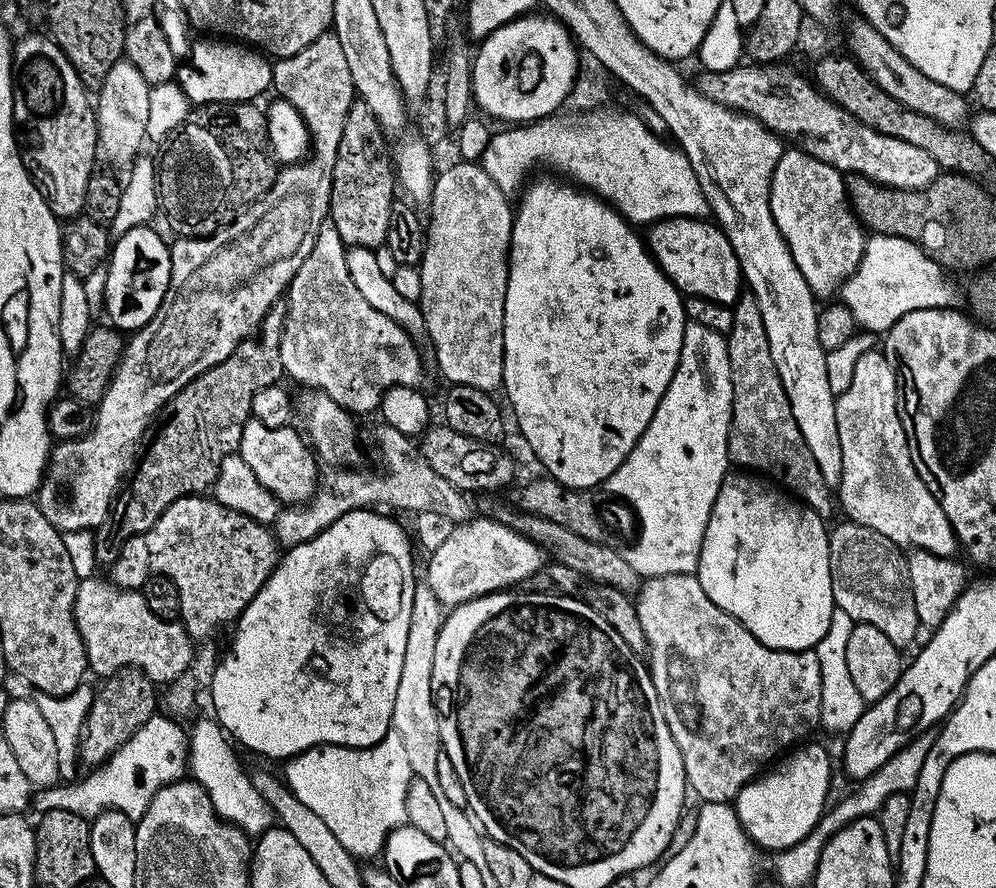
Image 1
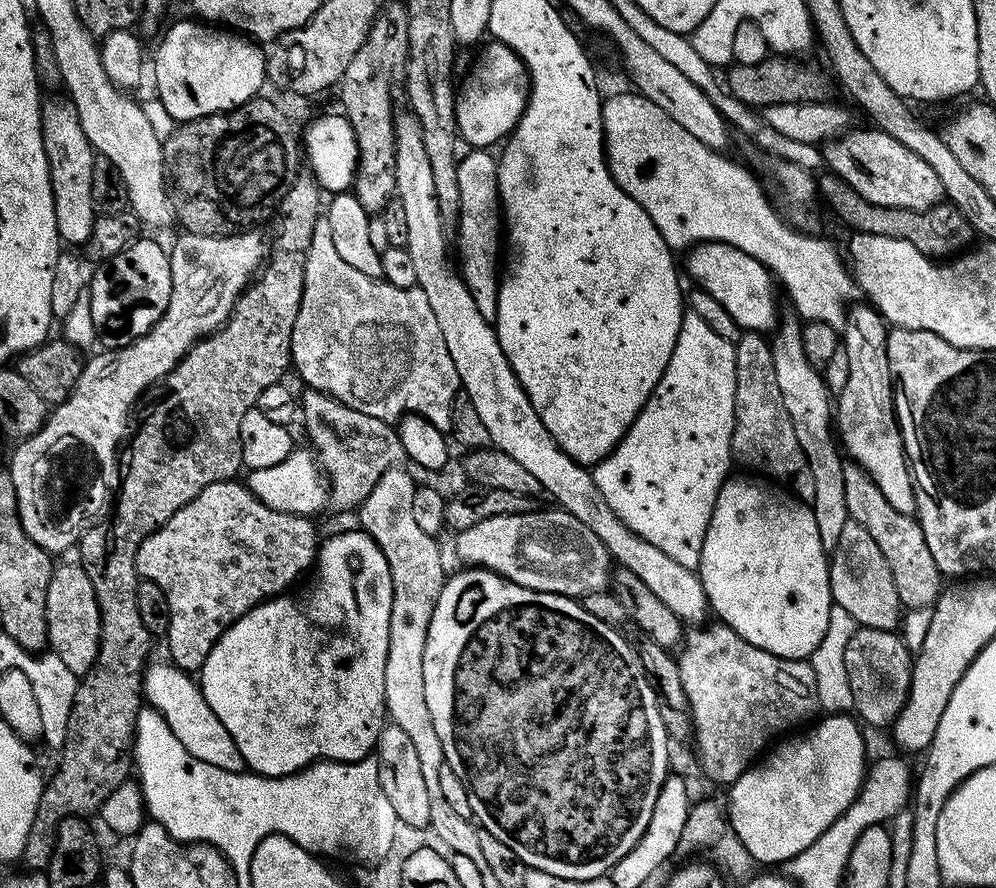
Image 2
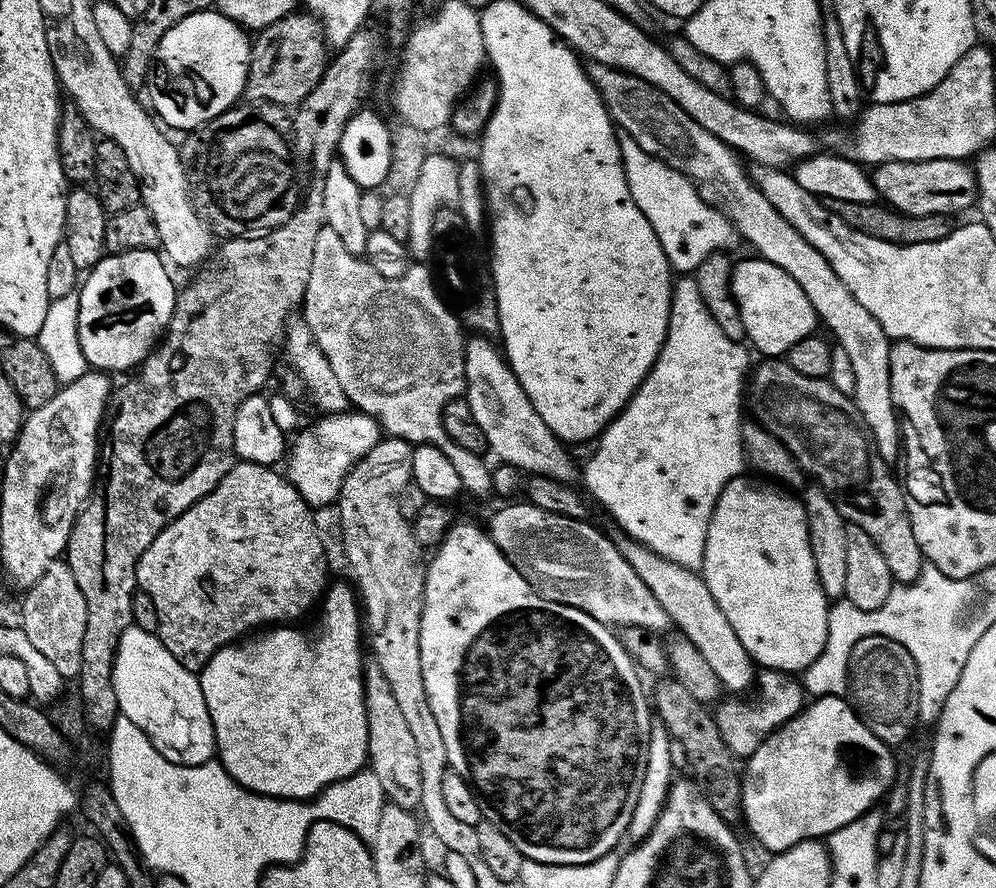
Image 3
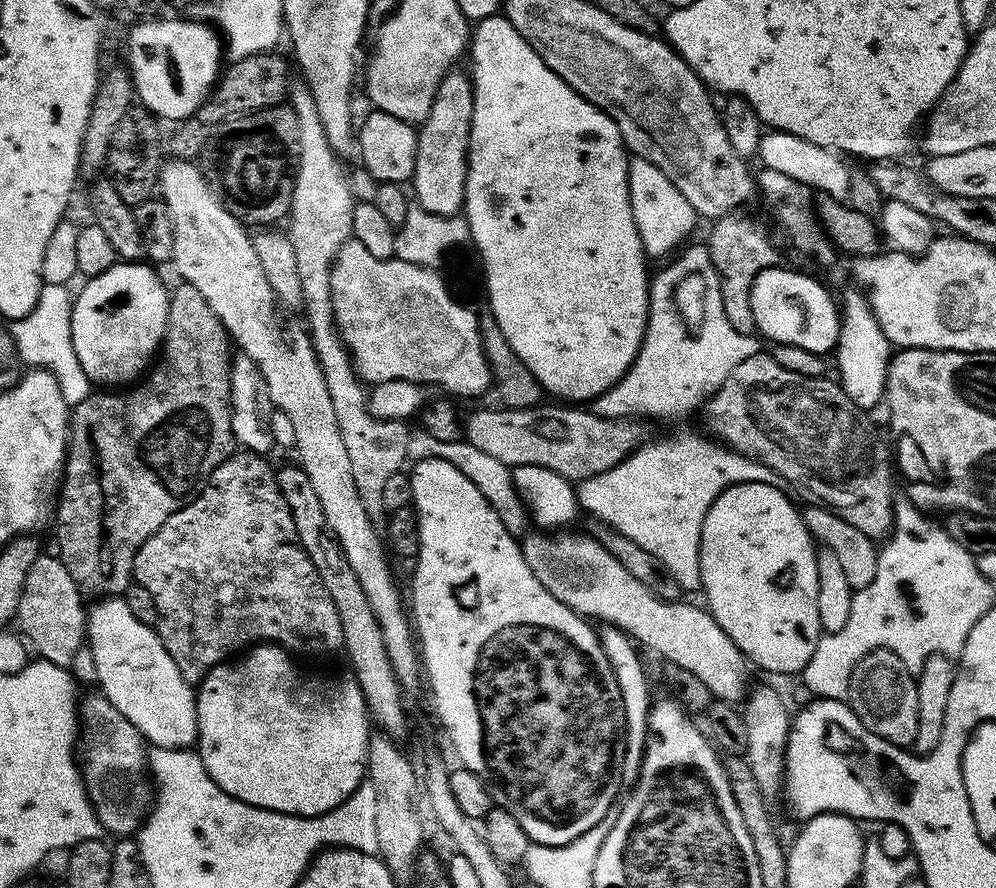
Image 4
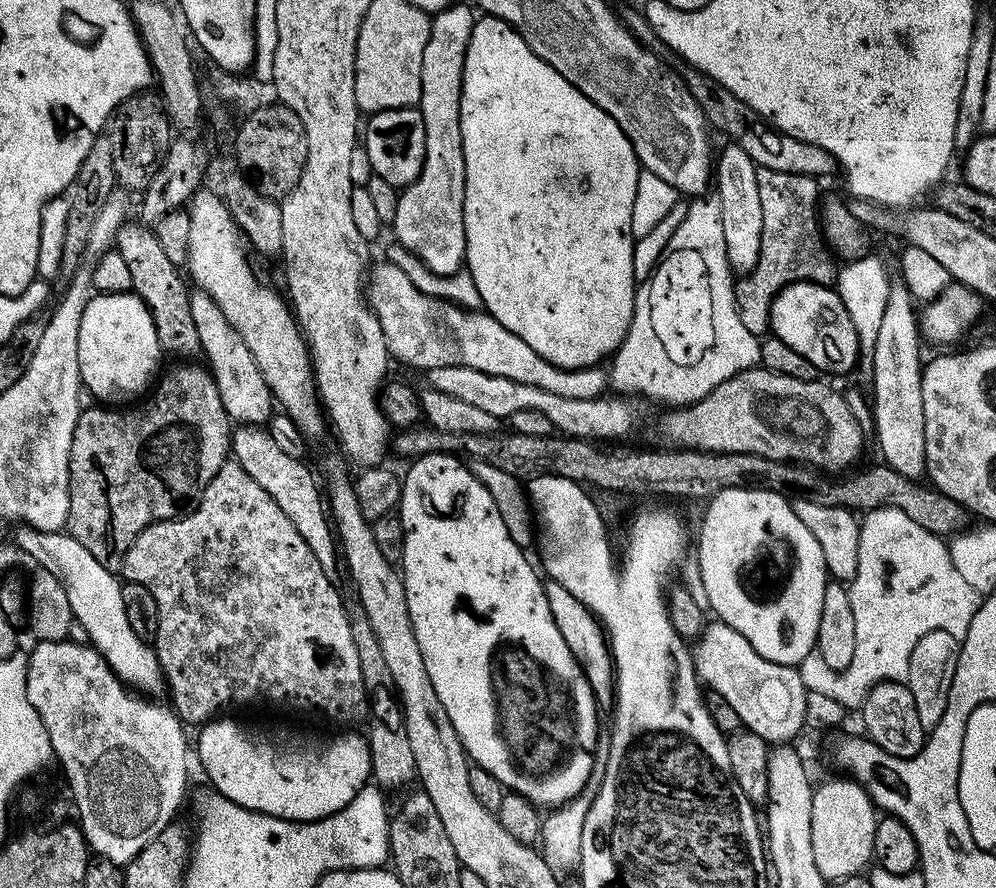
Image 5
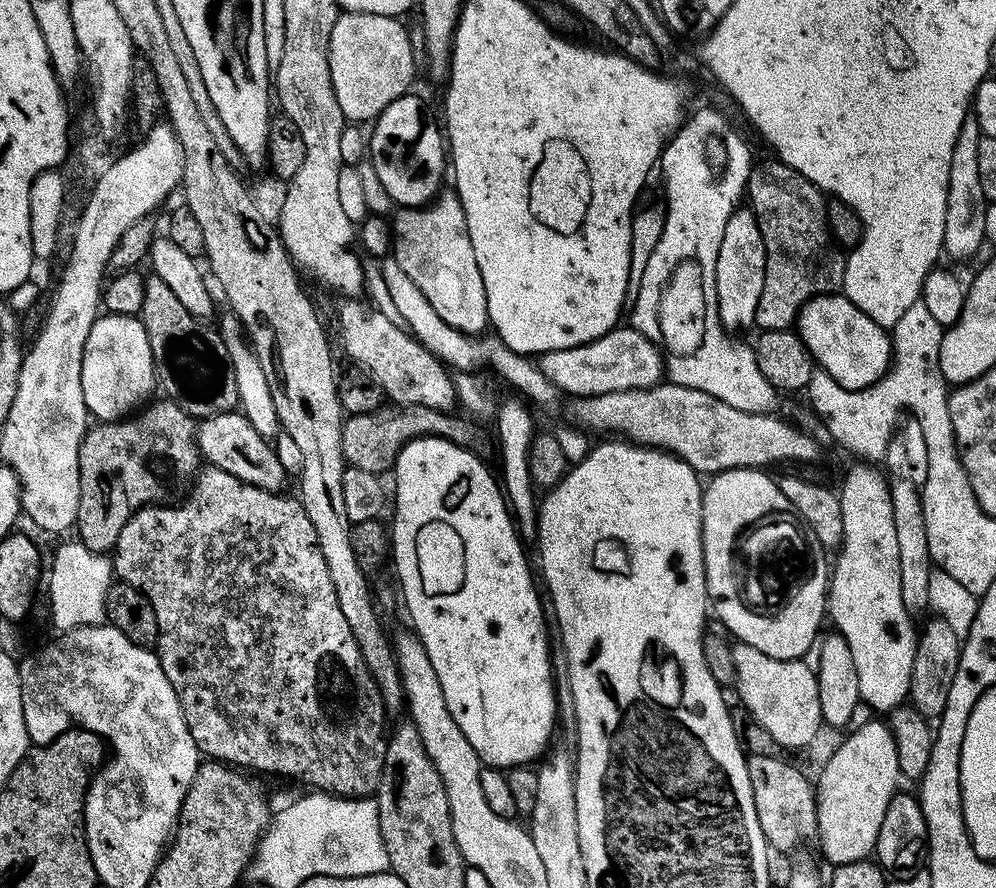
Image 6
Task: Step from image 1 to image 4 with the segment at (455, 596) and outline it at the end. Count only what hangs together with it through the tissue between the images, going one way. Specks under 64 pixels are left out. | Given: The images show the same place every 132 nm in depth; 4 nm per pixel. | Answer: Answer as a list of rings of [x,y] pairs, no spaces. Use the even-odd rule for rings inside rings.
[[[532,530],[522,540],[526,566],[530,566],[534,578],[538,578],[558,602],[573,608],[579,616],[620,628],[637,645],[645,644],[650,651],[665,656],[663,659],[667,663],[690,670],[690,674],[706,682],[717,701],[740,702],[745,699],[750,688],[749,661],[724,633],[722,626],[718,626],[711,612],[701,605],[700,609],[696,604],[660,600],[591,534],[579,536],[568,531],[572,530],[556,530],[551,534]]]

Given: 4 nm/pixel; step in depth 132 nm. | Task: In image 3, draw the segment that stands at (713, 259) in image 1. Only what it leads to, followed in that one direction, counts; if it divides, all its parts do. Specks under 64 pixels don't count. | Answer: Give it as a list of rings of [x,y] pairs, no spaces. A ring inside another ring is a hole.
[[[751,258],[735,265],[732,270],[732,293],[742,314],[742,326],[747,343],[757,348],[764,358],[780,358],[802,338],[813,335],[818,328],[818,317],[810,298],[786,270],[774,262]]]

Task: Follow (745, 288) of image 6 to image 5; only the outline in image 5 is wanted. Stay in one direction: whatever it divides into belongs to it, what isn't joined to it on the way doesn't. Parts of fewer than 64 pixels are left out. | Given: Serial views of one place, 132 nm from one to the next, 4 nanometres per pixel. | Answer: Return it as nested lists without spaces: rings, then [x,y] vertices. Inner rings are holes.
[[[728,142],[725,148],[719,149],[718,157],[714,162],[714,199],[720,208],[720,217],[722,218],[722,238],[726,238],[726,258],[728,265],[732,267],[733,273],[747,274],[754,270],[758,262],[758,254],[762,246],[762,194],[758,194],[758,174],[757,166],[742,150],[742,146]]]

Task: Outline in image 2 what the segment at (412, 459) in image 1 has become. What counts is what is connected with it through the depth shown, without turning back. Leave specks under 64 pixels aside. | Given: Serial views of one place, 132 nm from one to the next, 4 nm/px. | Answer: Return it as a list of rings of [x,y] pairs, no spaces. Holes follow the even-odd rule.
[[[308,390],[305,393],[299,397],[298,412],[302,418],[304,415],[307,443],[314,449],[327,479],[330,504],[336,508],[359,509],[370,490],[374,490],[378,478],[405,459],[400,433],[389,421],[370,418],[370,414],[362,414],[362,410],[354,410],[325,392]]]

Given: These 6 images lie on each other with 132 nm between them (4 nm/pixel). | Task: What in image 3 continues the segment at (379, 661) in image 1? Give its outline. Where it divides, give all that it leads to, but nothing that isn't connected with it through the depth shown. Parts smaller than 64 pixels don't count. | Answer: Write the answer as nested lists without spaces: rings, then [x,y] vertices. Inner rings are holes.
[[[348,583],[349,585],[334,584],[325,591],[322,603],[318,608],[320,617],[317,618],[316,625],[305,636],[302,629],[296,628],[300,626],[272,626],[259,634],[249,635],[239,642],[219,648],[204,663],[203,668],[199,669],[198,677],[202,695],[206,700],[206,710],[209,712],[210,721],[214,726],[215,755],[218,757],[218,763],[230,774],[230,778],[234,778],[242,787],[250,792],[257,792],[260,796],[273,796],[279,800],[311,800],[312,797],[319,796],[334,782],[338,782],[342,778],[350,778],[356,772],[361,771],[368,759],[368,723],[366,722],[366,702],[364,701],[364,666],[366,663],[364,650],[366,654],[366,648],[365,645],[364,648],[360,645],[362,604],[351,583]]]

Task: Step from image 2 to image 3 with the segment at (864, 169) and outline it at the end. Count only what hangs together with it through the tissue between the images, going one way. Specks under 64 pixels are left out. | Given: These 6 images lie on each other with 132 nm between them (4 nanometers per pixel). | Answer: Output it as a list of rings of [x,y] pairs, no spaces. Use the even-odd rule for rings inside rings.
[[[891,160],[875,165],[871,173],[877,197],[905,216],[964,212],[978,200],[976,175],[964,160]]]

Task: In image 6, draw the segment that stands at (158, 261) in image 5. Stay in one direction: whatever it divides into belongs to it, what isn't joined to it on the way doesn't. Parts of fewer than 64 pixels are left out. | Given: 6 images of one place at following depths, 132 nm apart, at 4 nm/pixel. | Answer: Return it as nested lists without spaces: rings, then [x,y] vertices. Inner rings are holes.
[[[154,274],[144,281],[138,318],[144,324],[146,338],[150,342],[159,391],[161,388],[167,399],[182,406],[182,410],[193,418],[235,412],[240,408],[234,366],[219,331],[213,325],[211,328],[201,317],[190,314],[174,290]]]

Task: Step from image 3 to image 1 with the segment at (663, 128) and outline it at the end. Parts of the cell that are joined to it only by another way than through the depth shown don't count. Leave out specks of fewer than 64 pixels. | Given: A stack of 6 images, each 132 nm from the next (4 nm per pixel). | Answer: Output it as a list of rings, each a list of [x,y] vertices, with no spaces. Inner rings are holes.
[[[873,350],[858,358],[850,390],[836,398],[836,421],[842,446],[838,504],[844,507],[845,517],[853,524],[878,530],[901,549],[955,557],[956,531],[926,482],[918,478],[918,470],[914,470],[906,430],[900,421],[896,369],[883,351]]]

